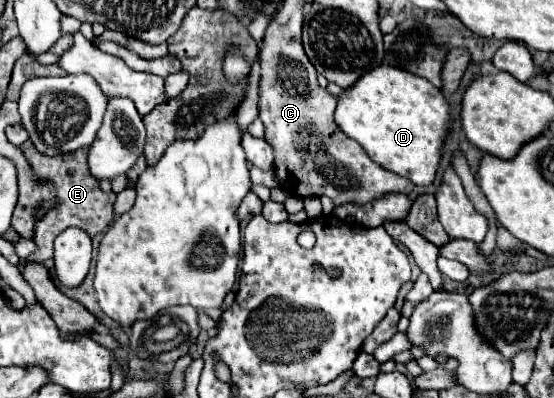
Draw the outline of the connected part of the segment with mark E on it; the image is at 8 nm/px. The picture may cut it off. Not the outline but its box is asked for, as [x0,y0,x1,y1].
[23,142,115,262]

